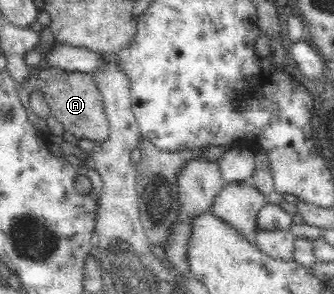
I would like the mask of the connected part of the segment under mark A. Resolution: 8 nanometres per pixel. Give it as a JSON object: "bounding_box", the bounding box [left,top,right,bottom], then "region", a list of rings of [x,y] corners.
{"bounding_box":[17,62,108,144],"region":[[[41,62],[38,67],[28,67],[27,79],[17,84],[17,90],[25,105],[29,105],[34,92],[41,92],[49,106],[51,118],[62,123],[64,129],[79,140],[89,139],[99,144],[108,136],[108,119],[102,93],[92,73],[72,72]]]}

